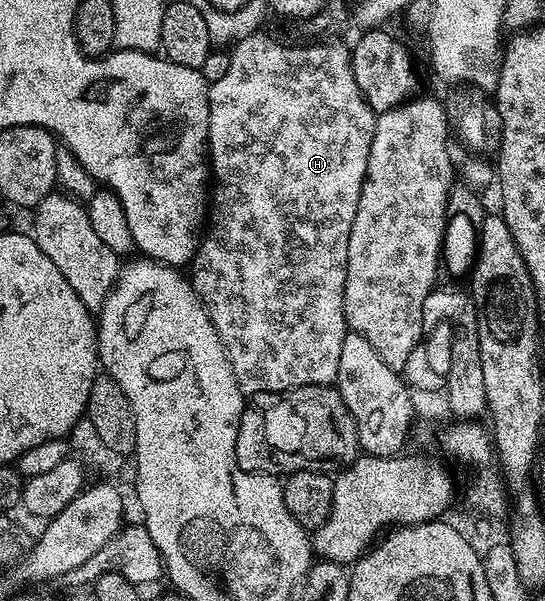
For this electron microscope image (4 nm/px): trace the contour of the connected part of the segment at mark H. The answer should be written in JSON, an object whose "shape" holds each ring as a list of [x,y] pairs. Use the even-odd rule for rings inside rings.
{"shape":[[[255,33],[244,37],[238,43],[233,44],[230,55],[230,64],[226,72],[210,83],[208,93],[208,141],[210,150],[208,162],[213,175],[212,183],[212,210],[208,215],[208,226],[205,228],[202,242],[198,244],[198,252],[195,253],[188,267],[188,278],[193,285],[194,291],[200,297],[200,301],[206,306],[206,312],[210,315],[212,325],[220,337],[220,341],[226,346],[228,361],[232,365],[232,373],[236,373],[236,381],[240,385],[243,396],[259,395],[262,391],[291,391],[293,387],[307,387],[308,385],[320,385],[325,387],[333,384],[338,377],[340,369],[340,348],[344,345],[344,337],[347,333],[346,318],[344,317],[344,285],[348,277],[348,237],[352,233],[352,221],[356,221],[356,205],[360,205],[360,189],[364,185],[364,177],[368,169],[368,153],[372,149],[372,137],[374,136],[374,120],[376,113],[368,105],[368,101],[360,93],[360,85],[356,85],[356,77],[352,73],[350,64],[351,48],[342,43],[310,43],[307,47],[293,47],[290,43],[281,43],[270,35]]]}

